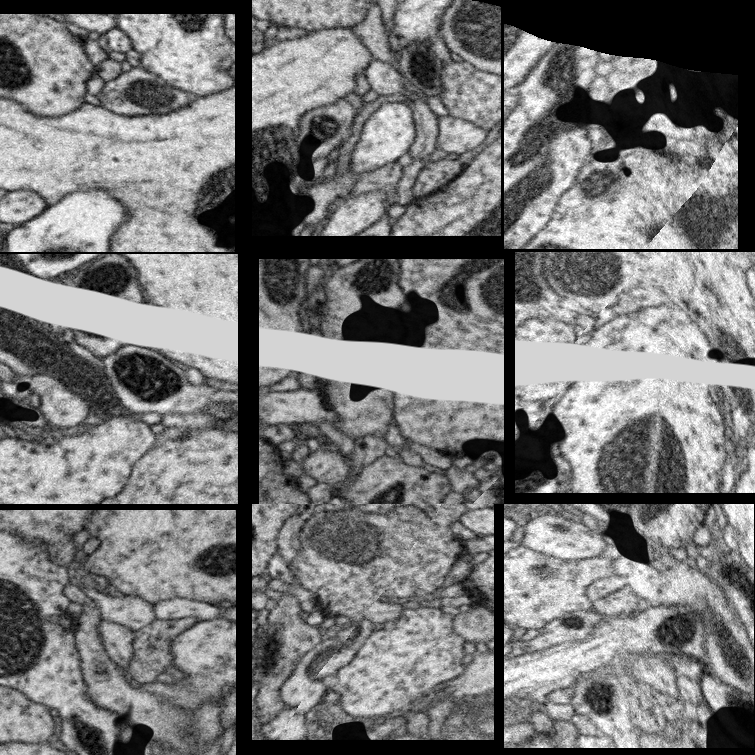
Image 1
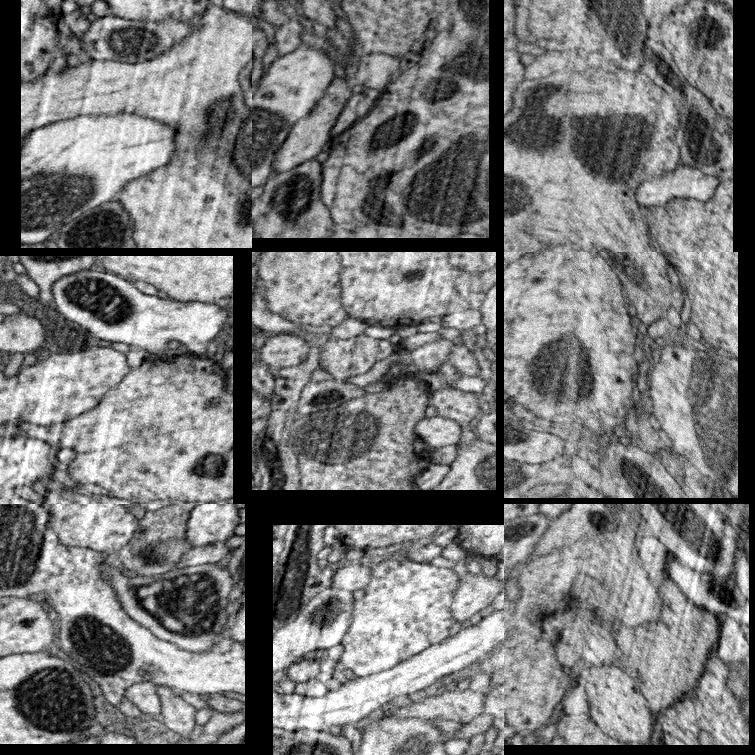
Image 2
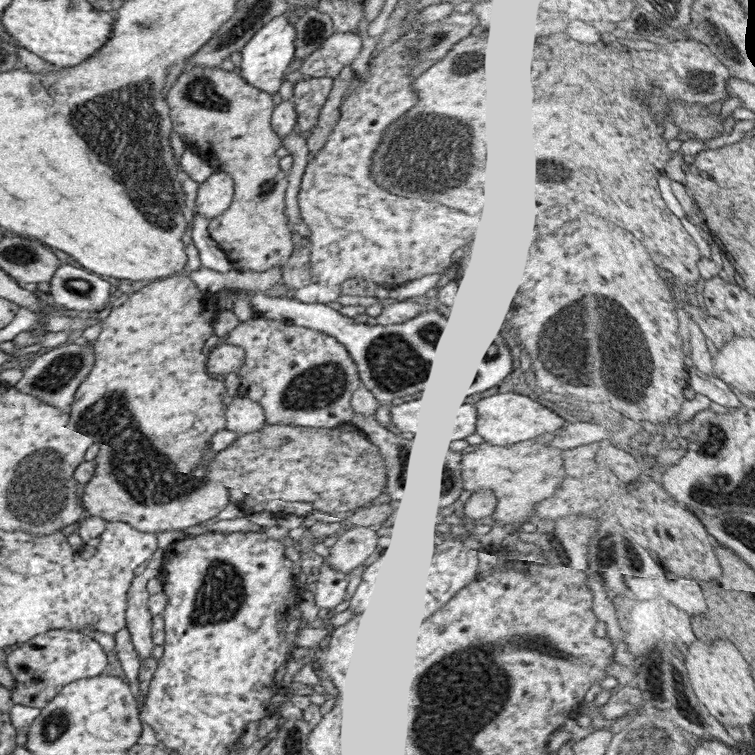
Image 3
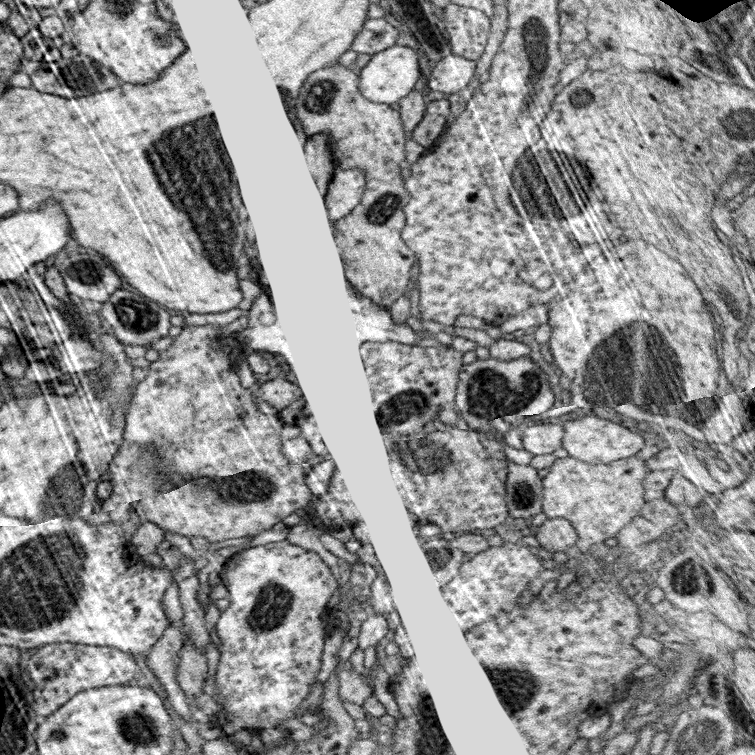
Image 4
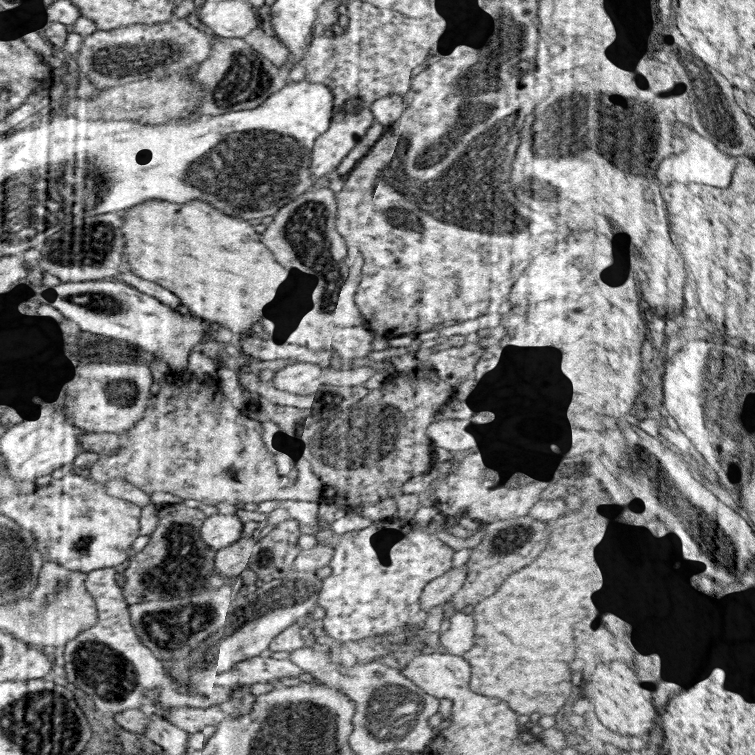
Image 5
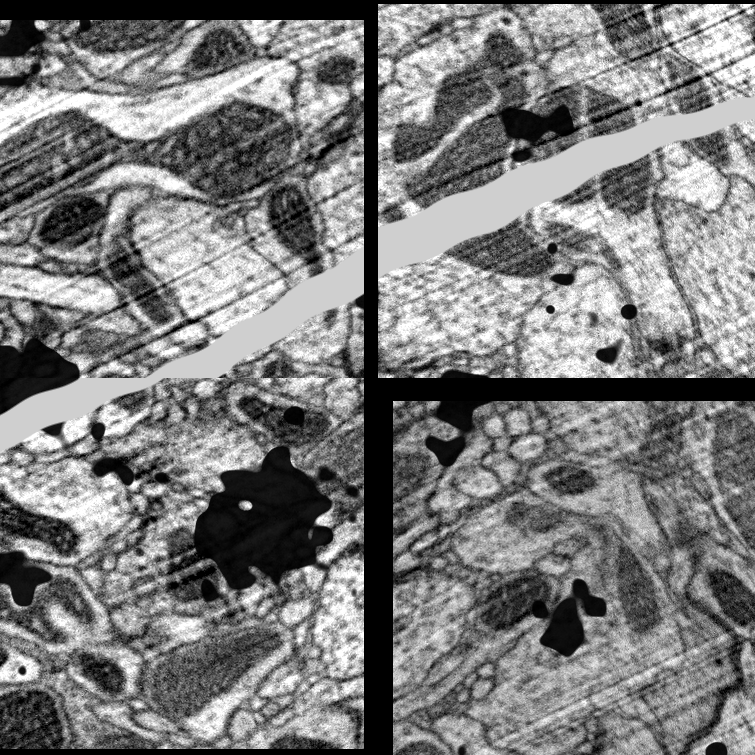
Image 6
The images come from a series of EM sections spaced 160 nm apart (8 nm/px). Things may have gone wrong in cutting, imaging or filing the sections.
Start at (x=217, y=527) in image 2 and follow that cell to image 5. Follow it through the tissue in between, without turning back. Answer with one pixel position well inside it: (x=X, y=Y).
(x=218, y=531)

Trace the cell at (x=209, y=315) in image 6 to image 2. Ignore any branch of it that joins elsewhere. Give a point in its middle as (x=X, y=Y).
(x=218, y=228)

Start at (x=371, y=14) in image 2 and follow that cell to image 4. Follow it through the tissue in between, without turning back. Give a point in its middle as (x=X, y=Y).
(x=469, y=31)

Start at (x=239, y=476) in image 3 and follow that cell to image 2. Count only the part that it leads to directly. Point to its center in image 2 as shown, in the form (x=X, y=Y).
(x=362, y=456)

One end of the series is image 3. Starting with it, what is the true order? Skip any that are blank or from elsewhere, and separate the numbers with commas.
3, 4, 1, 2, 5, 6

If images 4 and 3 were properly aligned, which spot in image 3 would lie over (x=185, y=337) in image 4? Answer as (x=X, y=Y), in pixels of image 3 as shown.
(x=137, y=309)

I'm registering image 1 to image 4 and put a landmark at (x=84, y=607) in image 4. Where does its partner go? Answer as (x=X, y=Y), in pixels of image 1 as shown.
(x=20, y=659)

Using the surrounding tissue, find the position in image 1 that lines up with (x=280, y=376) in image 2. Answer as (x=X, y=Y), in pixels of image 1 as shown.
(x=326, y=492)

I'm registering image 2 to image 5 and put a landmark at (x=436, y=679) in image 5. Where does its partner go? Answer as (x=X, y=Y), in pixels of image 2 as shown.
(x=454, y=712)

